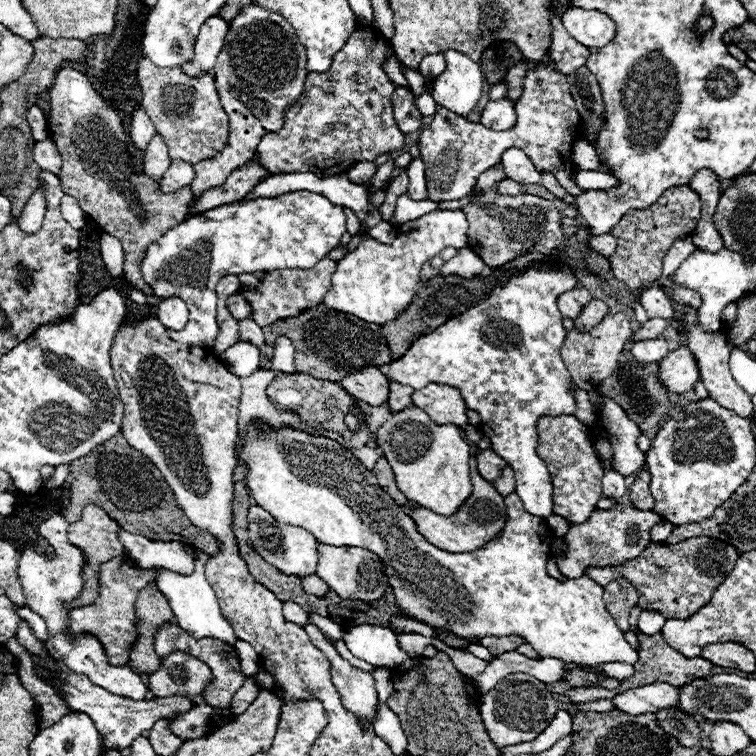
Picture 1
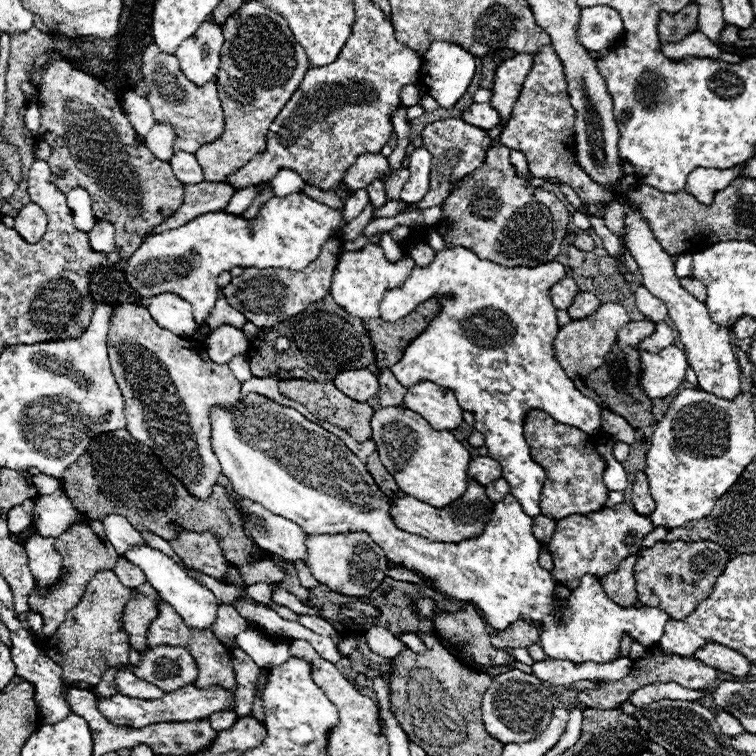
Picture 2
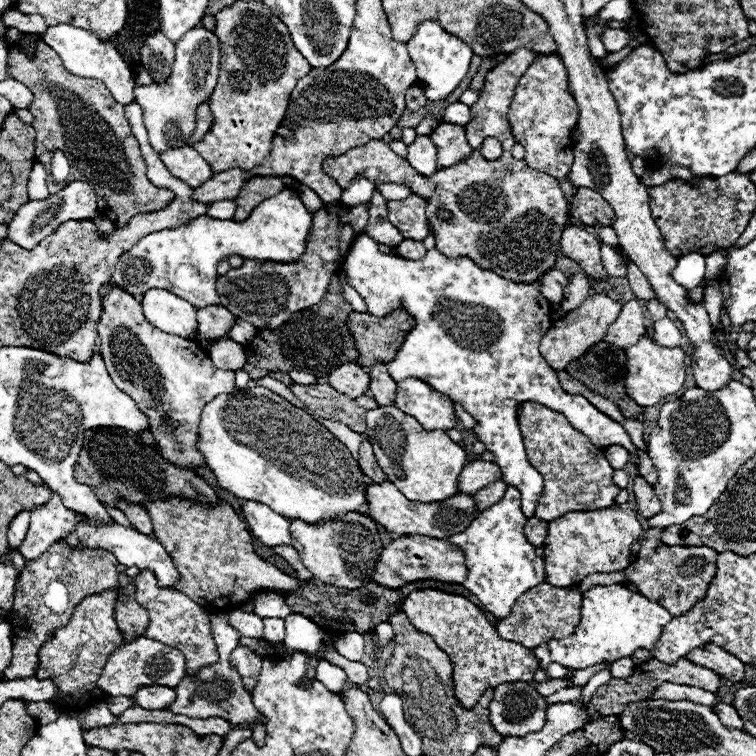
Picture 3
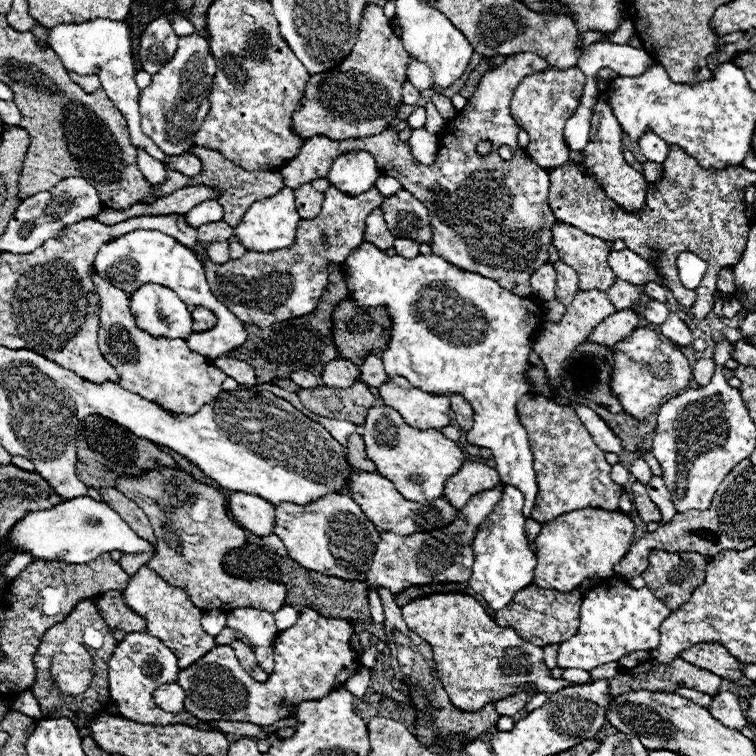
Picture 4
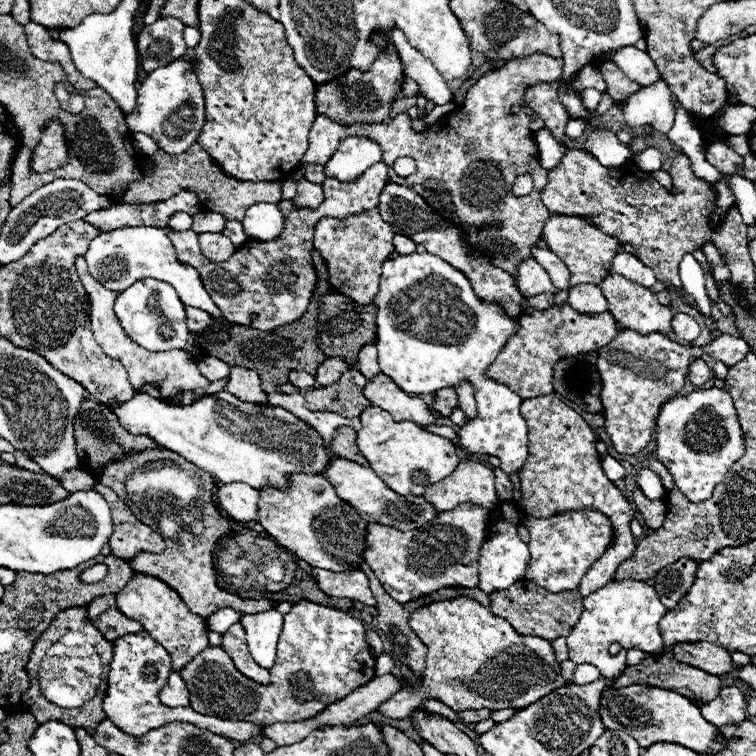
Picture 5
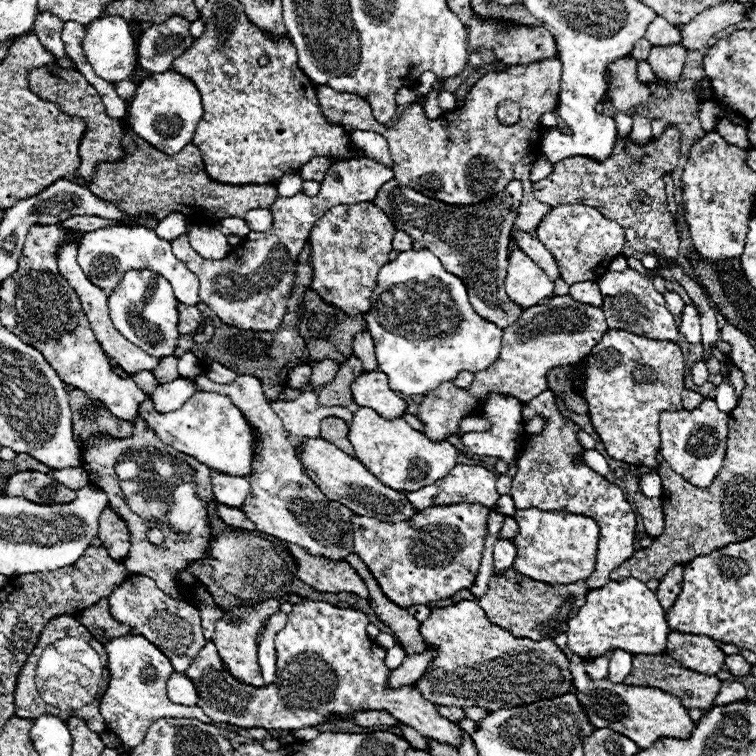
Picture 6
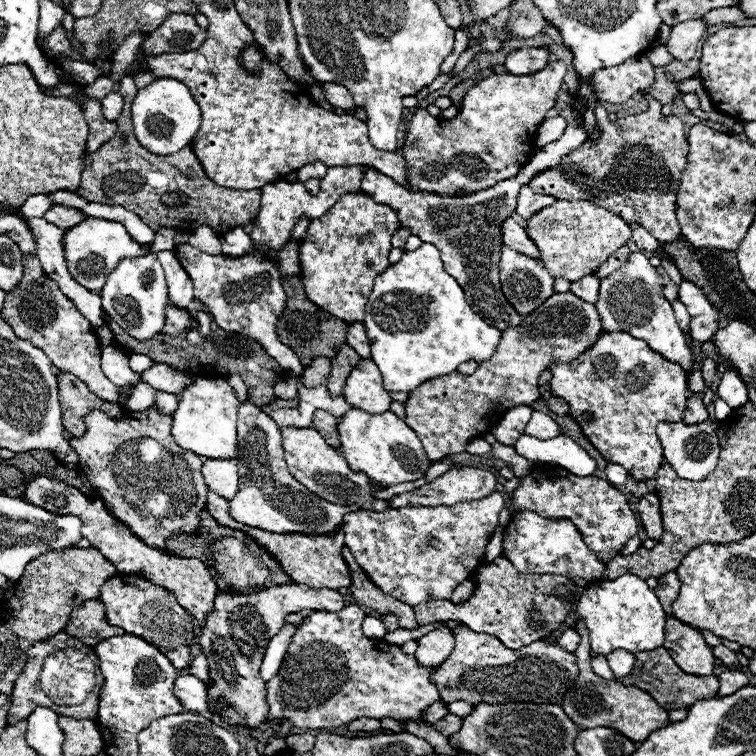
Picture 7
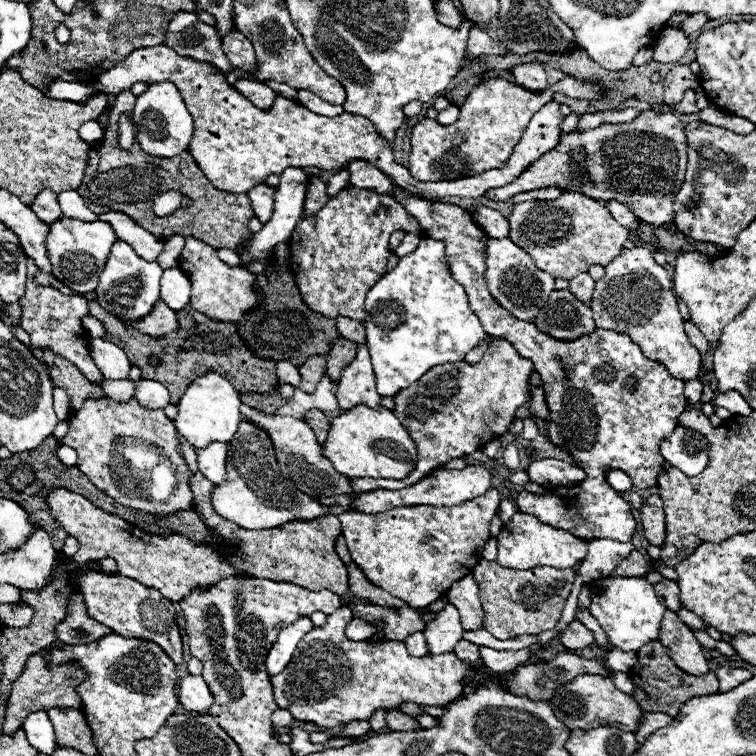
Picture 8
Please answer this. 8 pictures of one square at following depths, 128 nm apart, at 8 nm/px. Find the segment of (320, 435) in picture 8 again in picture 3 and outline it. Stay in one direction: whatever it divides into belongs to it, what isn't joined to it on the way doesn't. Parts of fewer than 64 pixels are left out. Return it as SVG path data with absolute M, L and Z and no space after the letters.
M362 440L360 450L358 450L358 466L362 468L362 472L372 478L374 482L384 482L386 476L382 472L382 468L376 464L374 460L374 452L372 452L372 444L368 440Z

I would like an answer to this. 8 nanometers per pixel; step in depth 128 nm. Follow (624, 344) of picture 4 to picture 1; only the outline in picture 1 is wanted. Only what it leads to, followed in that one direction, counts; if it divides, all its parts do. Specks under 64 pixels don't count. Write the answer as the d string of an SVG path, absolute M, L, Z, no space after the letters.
M682 338L679 348L668 352L668 356L658 362L658 380L664 388L668 388L668 392L684 394L686 390L692 390L698 378L700 372L696 368L696 360Z

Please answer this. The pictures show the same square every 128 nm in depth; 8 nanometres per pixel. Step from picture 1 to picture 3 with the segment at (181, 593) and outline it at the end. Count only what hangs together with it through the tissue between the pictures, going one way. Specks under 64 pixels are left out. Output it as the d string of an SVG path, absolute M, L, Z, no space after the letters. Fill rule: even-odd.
M84 516L84 522L80 522L74 532L66 534L64 540L72 548L82 548L82 550L86 550L86 548L90 548L90 550L92 548L102 548L102 550L108 550L124 566L138 566L142 570L154 570L156 578L158 578L158 584L162 584L162 586L170 586L172 588L172 584L180 578L178 570L174 568L172 558L168 556L168 552L162 548L160 542L156 542L150 536L140 534L140 532L136 532L132 528L126 528L126 526L118 524L118 522L112 522L110 526L100 526L94 518ZM290 614L285 620L286 638L282 640L286 648L296 648L296 650L306 650L306 652L316 652L322 640L324 630L312 622L310 618L302 614ZM320 662L318 666L318 674L322 678L322 684L330 690L330 692L342 692L346 686L346 674L342 668L332 666L330 662Z

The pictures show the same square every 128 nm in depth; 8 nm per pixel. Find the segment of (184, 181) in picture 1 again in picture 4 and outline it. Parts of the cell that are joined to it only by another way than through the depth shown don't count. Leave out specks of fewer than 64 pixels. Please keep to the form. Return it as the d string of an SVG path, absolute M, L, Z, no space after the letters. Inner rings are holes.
M88 20L82 24L58 24L50 28L50 46L60 56L62 64L80 74L96 74L100 78L102 88L110 96L112 104L122 112L122 116L128 122L130 140L136 148L144 148L152 158L164 162L168 156L142 132L140 128L140 112L138 112L138 96L140 88L134 82L136 68L134 68L134 56L132 56L132 40L130 40L130 28L124 20ZM180 154L180 156L170 156L170 166L186 176L196 176L202 168L200 168L200 160L196 160L194 156L188 154Z

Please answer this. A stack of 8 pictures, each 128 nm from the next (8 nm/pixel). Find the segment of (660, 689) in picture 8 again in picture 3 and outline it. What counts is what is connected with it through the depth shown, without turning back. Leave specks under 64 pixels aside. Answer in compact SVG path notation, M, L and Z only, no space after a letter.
M682 658L678 660L676 664L662 664L660 660L648 660L646 664L638 664L634 668L634 674L628 676L628 678L612 678L608 684L600 686L594 696L592 696L592 706L596 708L596 712L604 714L604 716L610 716L610 714L618 714L622 712L622 708L628 704L628 702L634 702L634 700L642 700L642 698L650 698L650 694L664 682L674 682L674 684L694 684L694 688L706 688L708 692L716 692L718 686L720 686L720 676L708 668L702 668L702 666L696 666L692 664L690 660Z

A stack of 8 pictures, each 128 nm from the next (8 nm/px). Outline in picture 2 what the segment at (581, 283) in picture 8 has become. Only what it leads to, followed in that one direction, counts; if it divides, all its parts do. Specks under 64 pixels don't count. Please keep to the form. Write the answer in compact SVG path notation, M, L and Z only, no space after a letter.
M602 302L592 316L586 316L582 320L570 320L566 326L560 326L554 338L554 358L558 360L566 376L570 376L572 380L586 380L586 372L592 372L594 368L602 366L606 354L610 352L610 346L616 344L618 328L628 322L628 312L620 304Z

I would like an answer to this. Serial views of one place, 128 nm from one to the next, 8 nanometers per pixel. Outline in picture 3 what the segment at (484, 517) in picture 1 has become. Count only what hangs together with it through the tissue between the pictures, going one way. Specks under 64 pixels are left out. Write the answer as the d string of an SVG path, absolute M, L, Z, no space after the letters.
M390 482L382 484L368 484L366 486L366 502L368 502L368 514L370 518L386 528L392 534L422 534L422 536L432 536L432 538L446 538L452 534L458 534L470 526L470 520L478 516L476 504L472 496L462 496L456 494L452 498L446 498L442 502L412 502L404 498L398 488Z

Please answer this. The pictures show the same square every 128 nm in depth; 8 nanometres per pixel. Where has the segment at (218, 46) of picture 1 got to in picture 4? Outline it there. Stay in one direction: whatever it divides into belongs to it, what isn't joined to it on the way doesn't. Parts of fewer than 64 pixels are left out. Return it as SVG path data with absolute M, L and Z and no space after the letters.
M198 34L182 36L172 62L154 74L150 86L140 92L142 130L160 146L162 152L176 156L194 146L194 134L200 130L208 114L208 92L214 72L216 64L210 54L208 40Z

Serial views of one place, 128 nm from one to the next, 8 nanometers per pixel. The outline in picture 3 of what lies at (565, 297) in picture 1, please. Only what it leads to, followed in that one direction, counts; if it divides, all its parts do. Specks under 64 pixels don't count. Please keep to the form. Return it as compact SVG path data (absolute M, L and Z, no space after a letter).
M552 268L552 270L548 270L548 272L542 276L540 294L542 294L548 302L552 302L552 304L560 304L560 302L562 302L562 290L564 290L566 282L568 282L566 276L564 276L560 270Z

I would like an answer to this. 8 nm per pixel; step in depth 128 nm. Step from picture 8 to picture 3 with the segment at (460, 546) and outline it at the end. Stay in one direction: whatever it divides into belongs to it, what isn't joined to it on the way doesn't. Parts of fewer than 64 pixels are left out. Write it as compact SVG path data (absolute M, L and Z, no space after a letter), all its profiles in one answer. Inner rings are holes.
M496 480L494 484L490 484L490 486L482 488L482 490L478 490L478 492L474 494L476 508L478 508L478 510L486 510L486 508L494 506L494 504L504 496L506 488L508 488L508 486L506 486L504 480ZM398 536L390 540L376 564L372 580L386 588L400 588L410 580L442 580L462 584L466 580L468 568L460 548L452 546L448 538L430 538L430 536Z

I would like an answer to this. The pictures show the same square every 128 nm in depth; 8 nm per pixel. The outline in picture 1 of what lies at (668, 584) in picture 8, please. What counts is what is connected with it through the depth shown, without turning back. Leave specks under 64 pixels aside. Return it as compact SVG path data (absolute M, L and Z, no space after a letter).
M700 536L668 546L648 546L634 560L628 560L620 566L588 568L586 574L603 587L618 576L624 576L638 590L638 606L642 610L656 610L664 618L688 618L696 614L712 598L714 590L732 572L738 556L740 552L734 546L714 538Z

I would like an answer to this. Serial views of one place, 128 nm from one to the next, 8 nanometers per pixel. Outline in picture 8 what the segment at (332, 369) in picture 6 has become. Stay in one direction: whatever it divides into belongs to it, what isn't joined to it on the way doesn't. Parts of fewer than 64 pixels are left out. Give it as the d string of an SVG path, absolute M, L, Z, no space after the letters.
M310 356L300 368L300 390L304 392L314 392L318 380L324 376L326 372L326 360L322 356Z

